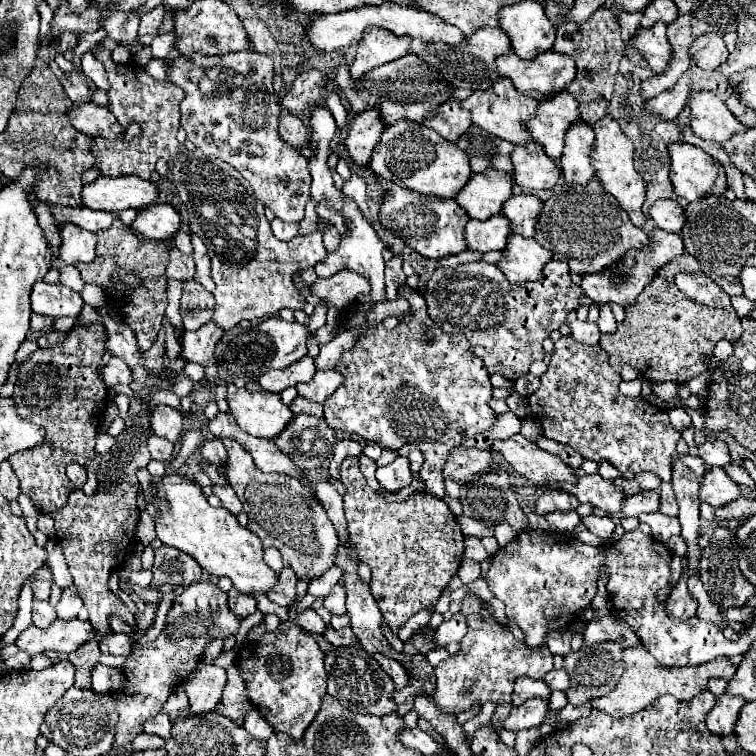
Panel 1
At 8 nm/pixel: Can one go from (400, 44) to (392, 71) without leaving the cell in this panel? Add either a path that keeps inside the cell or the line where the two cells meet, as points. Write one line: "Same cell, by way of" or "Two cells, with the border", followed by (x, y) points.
Two cells, with the border (350, 67), (352, 77), (361, 77), (373, 68), (387, 64), (387, 62), (392, 62), (408, 53)

